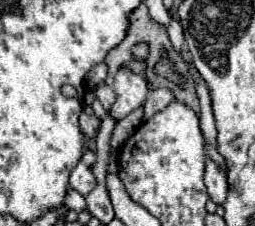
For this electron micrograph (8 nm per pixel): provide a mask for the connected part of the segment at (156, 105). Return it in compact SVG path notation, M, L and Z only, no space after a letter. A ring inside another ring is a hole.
M159 88L159 90L151 90L149 92L149 98L147 98L147 104L145 104L145 114L143 114L143 122L149 120L153 114L161 112L163 108L167 108L171 102L173 102L173 94L171 90L167 88Z

